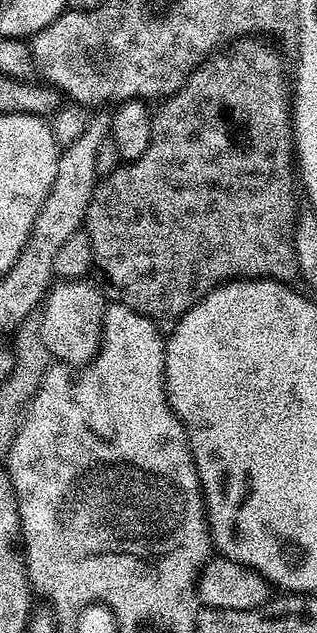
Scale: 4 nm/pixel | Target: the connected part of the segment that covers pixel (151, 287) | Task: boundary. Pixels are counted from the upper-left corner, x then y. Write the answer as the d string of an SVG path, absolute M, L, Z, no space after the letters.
M246 36L222 46L220 50L213 51L201 65L195 68L195 72L191 72L189 79L184 82L180 88L158 105L161 107L156 107L153 115L153 123L151 124L151 144L147 144L147 152L143 152L143 156L139 156L139 160L118 166L115 172L111 172L107 177L100 179L97 183L97 187L93 190L91 204L85 213L83 229L91 236L93 270L95 274L98 274L96 277L99 279L99 285L110 303L131 308L135 312L147 316L156 326L162 328L172 328L176 326L177 321L180 320L187 311L191 308L195 308L195 304L199 304L199 300L206 298L207 295L209 295L216 286L221 285L222 282L228 282L234 278L273 278L277 282L289 284L294 281L292 278L296 279L298 277L297 261L295 260L295 228L297 227L299 209L297 210L297 194L293 191L293 182L295 186L295 147L293 145L293 119L291 117L291 90L287 82L285 86L285 66L281 63L281 54L269 42L272 41L262 40L257 36Z

